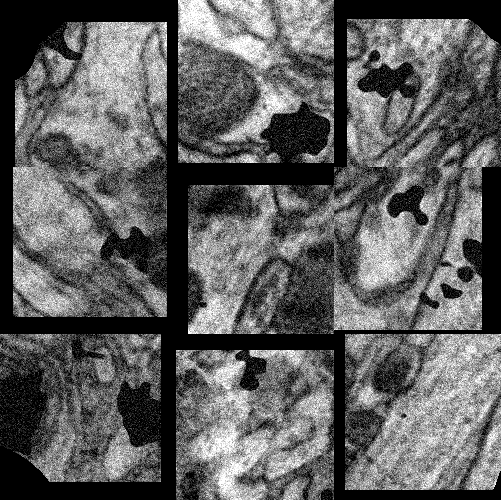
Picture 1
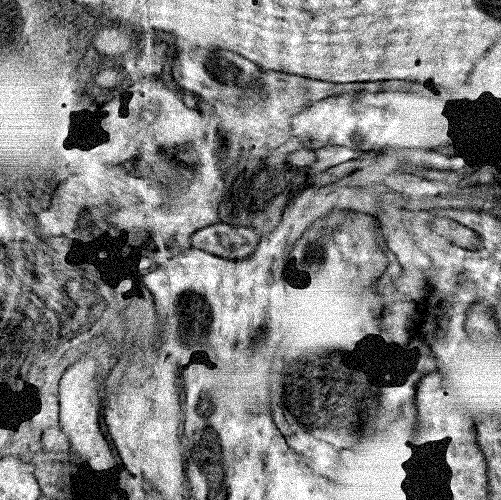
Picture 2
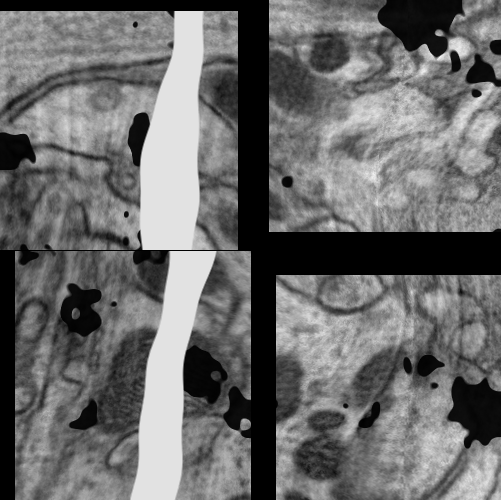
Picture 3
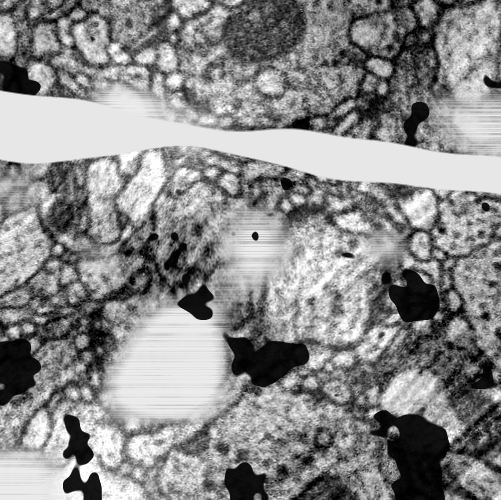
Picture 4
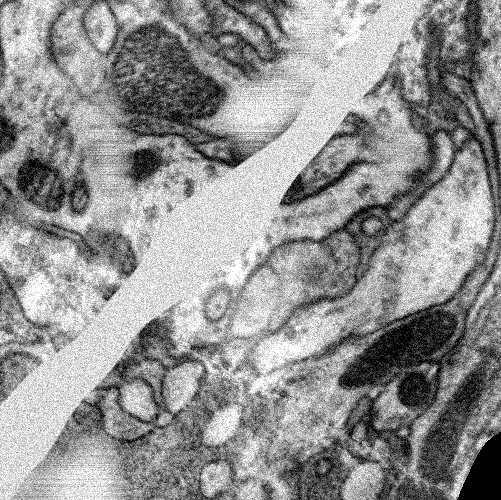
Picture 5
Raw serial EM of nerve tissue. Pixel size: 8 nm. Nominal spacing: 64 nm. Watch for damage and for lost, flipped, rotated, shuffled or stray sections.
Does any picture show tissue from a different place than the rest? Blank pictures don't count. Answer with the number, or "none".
4

